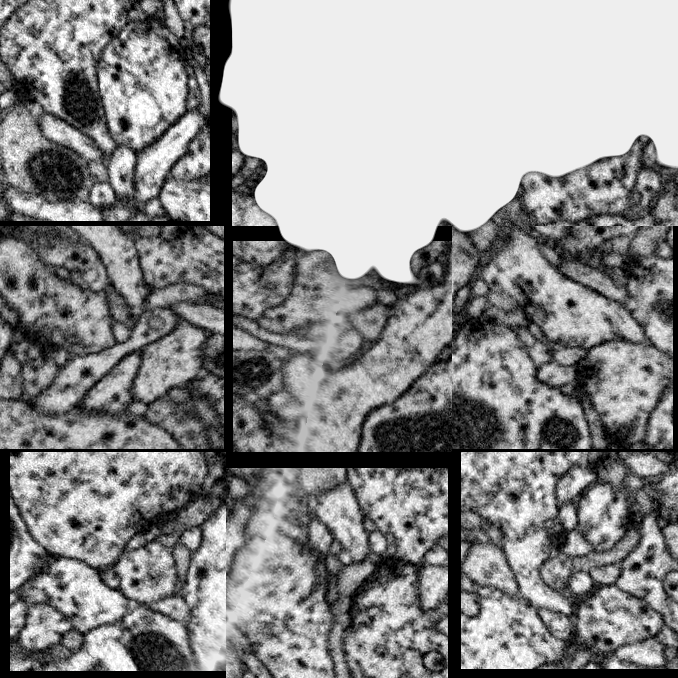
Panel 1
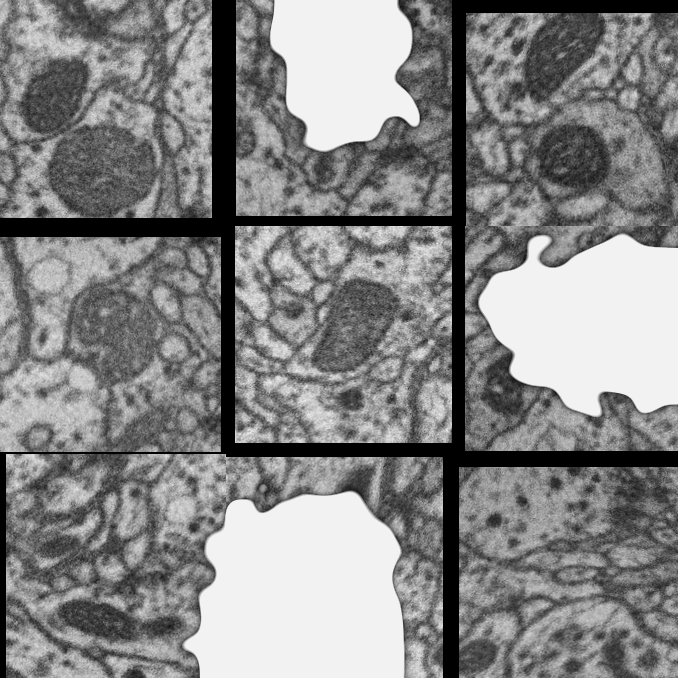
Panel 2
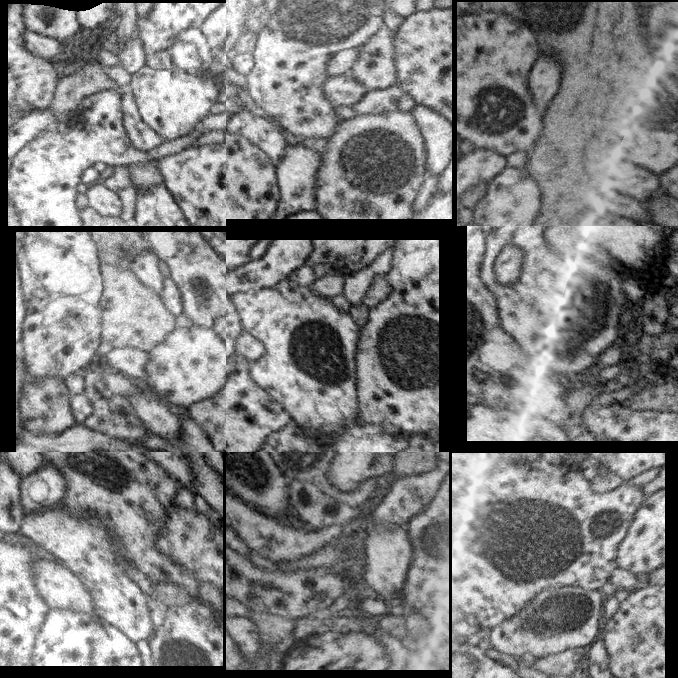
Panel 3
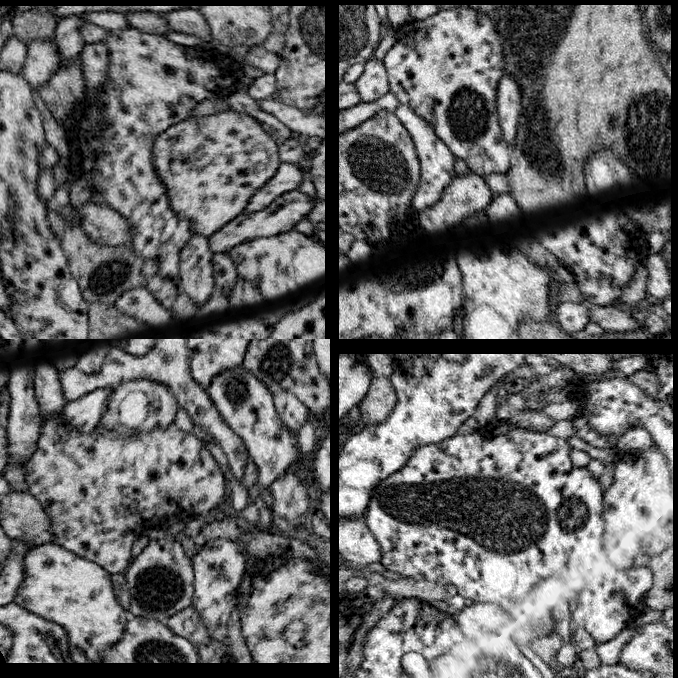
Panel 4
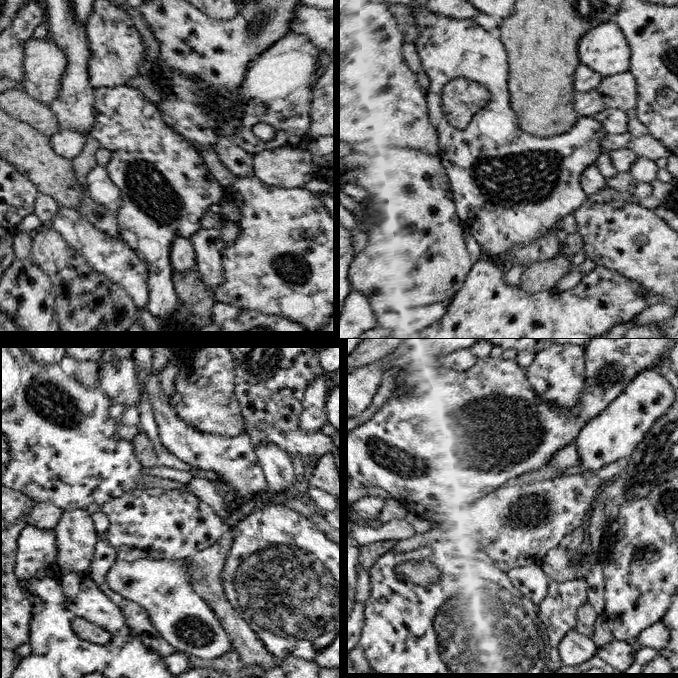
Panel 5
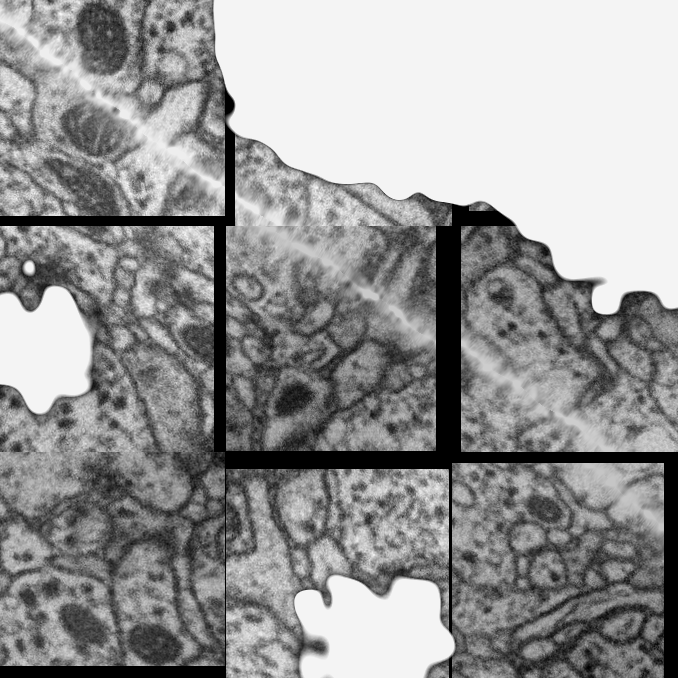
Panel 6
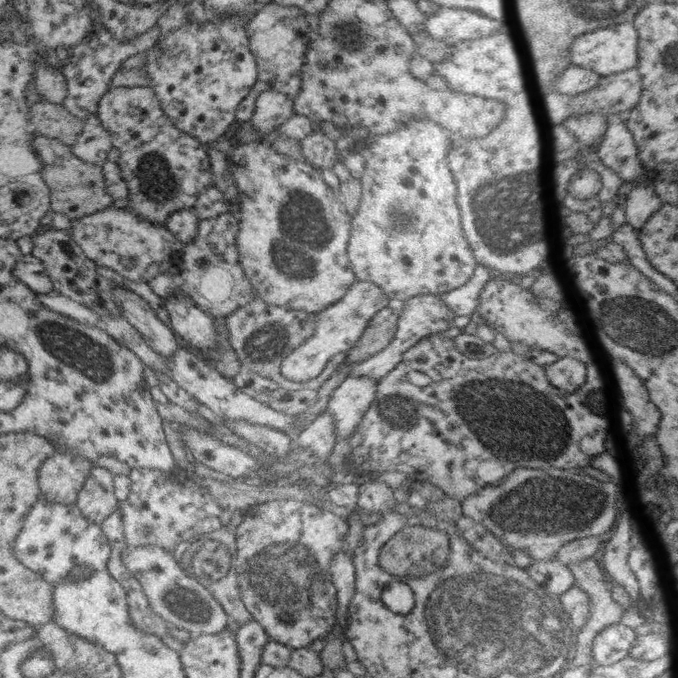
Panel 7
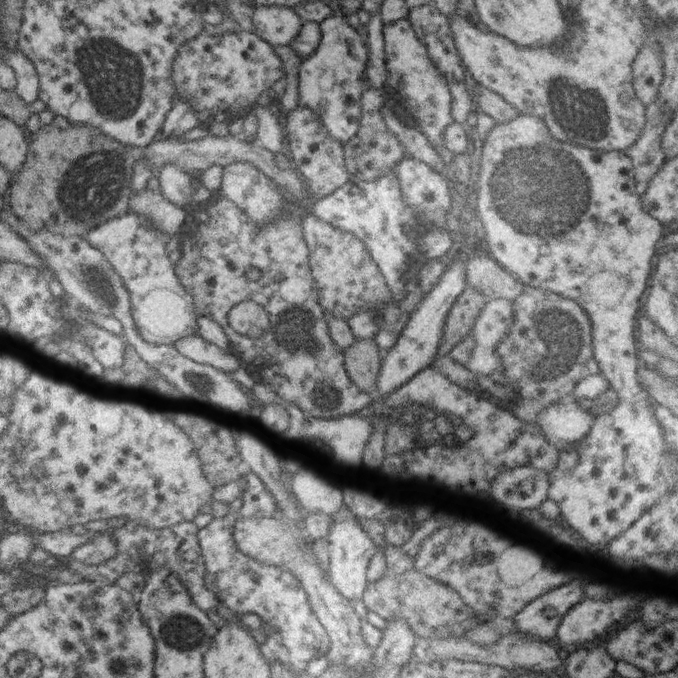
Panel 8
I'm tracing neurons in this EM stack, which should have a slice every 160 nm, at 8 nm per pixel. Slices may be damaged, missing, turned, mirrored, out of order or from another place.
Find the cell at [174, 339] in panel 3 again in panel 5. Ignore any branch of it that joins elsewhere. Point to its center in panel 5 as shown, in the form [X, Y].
[112, 258]

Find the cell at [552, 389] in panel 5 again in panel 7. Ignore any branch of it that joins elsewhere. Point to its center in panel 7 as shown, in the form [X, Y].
[564, 377]

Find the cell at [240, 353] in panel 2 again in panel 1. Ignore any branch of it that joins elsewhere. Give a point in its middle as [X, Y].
[466, 428]

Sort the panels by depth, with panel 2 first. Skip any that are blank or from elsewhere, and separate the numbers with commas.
2, 8, 6, 1, 4, 3, 7, 5

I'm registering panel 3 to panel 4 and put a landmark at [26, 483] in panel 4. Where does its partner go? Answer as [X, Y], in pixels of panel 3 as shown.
[24, 532]

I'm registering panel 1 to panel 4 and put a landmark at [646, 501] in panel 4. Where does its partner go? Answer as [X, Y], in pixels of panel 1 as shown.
[625, 402]

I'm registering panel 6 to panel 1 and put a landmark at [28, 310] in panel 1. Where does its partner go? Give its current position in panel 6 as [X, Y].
[27, 240]

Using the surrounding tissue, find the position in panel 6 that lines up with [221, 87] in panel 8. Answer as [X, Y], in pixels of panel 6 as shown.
[203, 38]

